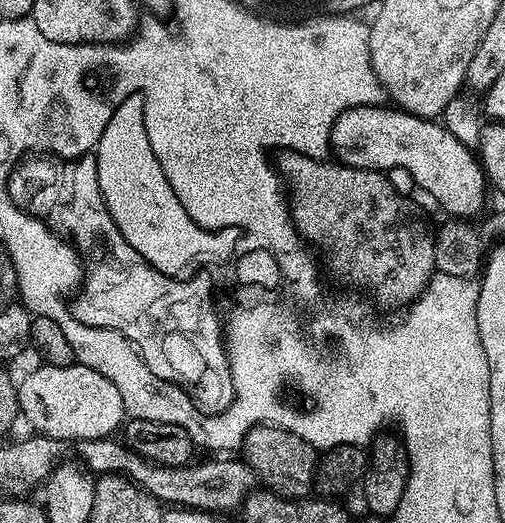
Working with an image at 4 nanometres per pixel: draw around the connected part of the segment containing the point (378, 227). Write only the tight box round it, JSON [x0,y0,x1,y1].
[276,149,436,309]

